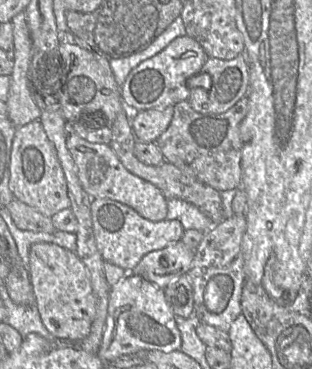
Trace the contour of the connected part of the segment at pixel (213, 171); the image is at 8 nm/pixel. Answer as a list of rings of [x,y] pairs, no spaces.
[[[241,98],[226,112],[202,114],[195,111],[188,101],[174,105],[168,128],[156,140],[165,161],[195,177],[218,191],[241,188],[242,141],[239,126],[248,111],[248,98]]]

